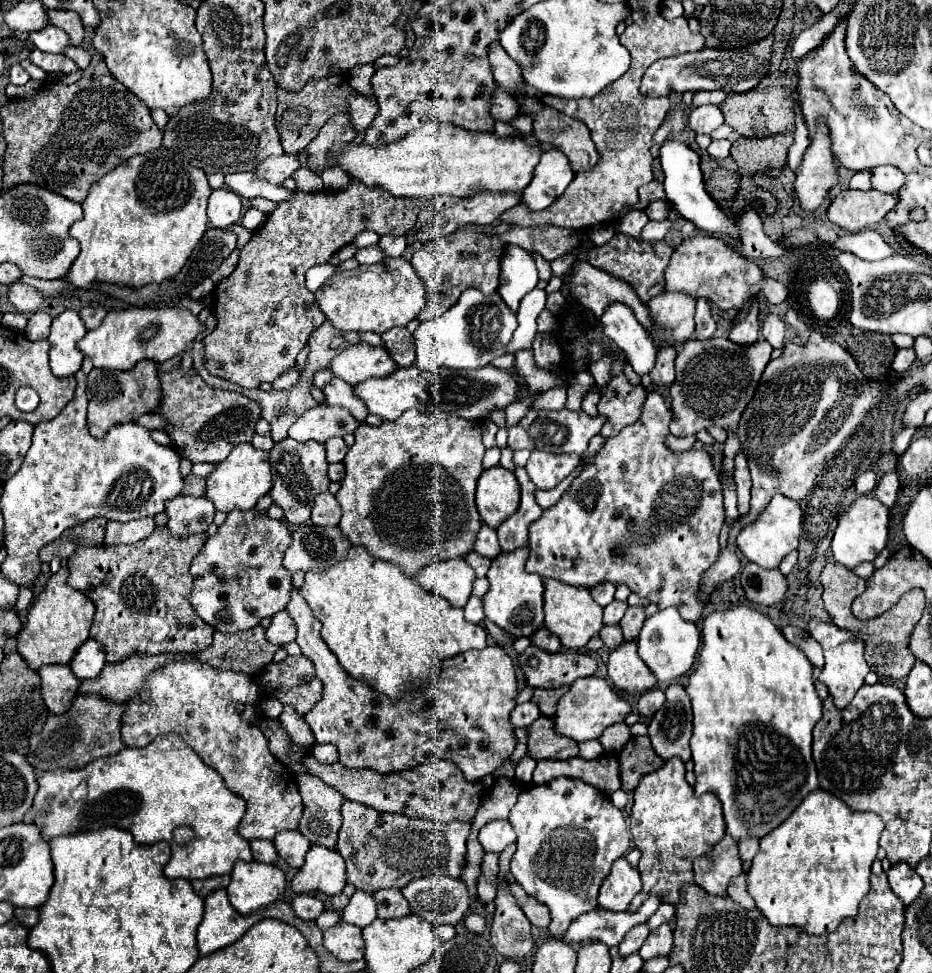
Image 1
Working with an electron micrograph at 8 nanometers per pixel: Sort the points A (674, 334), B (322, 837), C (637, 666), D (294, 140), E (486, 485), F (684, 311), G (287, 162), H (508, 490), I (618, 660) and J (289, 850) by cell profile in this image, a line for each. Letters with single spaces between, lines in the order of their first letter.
A F
B
C I
D
E H
G
J

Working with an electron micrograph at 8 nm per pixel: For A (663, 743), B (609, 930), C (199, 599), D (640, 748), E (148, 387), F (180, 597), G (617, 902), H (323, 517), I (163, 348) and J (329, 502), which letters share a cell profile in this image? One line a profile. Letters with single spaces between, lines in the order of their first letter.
A
B
C
D
E
F
G
H J
I

